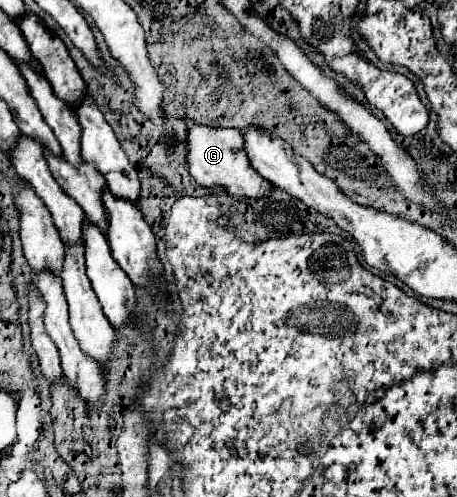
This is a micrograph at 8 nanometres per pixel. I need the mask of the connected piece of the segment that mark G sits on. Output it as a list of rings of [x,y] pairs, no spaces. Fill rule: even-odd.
[[[182,117],[186,123],[186,167],[188,173],[196,183],[202,187],[224,187],[228,193],[232,193],[238,199],[250,197],[264,197],[270,191],[270,183],[264,181],[250,165],[244,149],[242,149],[242,137],[240,129],[214,129],[200,123],[190,121],[188,117]]]

